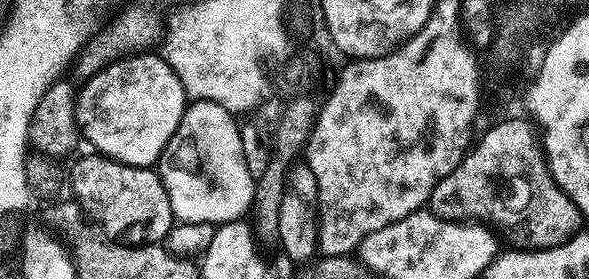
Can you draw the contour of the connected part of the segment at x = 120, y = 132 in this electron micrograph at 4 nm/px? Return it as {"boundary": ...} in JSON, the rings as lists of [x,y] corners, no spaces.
{"boundary":[[[127,54],[101,69],[95,76],[85,80],[84,88],[78,89],[75,97],[75,113],[79,135],[84,141],[92,144],[96,153],[119,160],[134,168],[149,168],[159,163],[169,138],[177,130],[187,109],[189,97],[183,89],[183,83],[177,74],[167,65],[162,55],[143,56],[147,54]]]}

